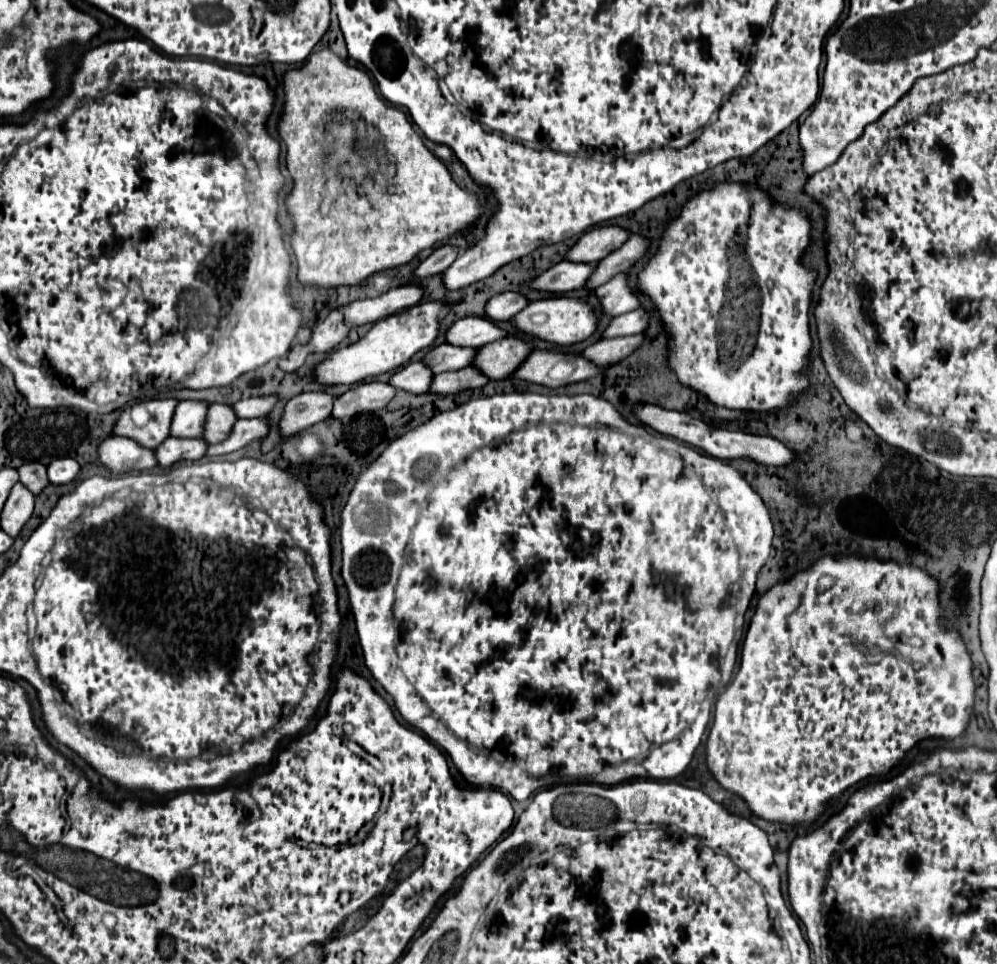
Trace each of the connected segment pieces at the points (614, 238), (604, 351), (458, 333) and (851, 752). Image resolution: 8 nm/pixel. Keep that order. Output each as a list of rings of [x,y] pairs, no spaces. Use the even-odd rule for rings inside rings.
[[[617,225],[595,227],[575,243],[575,247],[567,253],[567,259],[579,263],[599,263],[599,259],[605,259],[609,253],[619,249],[629,237],[631,233]]]
[[[645,333],[627,335],[627,337],[613,337],[613,339],[601,339],[595,345],[587,347],[583,351],[583,355],[587,359],[595,361],[597,365],[609,365],[609,363],[621,361],[627,355],[631,355],[635,349],[639,349],[645,343],[645,339],[647,339]]]
[[[487,317],[459,319],[447,331],[447,343],[459,345],[459,347],[475,347],[475,349],[503,337],[507,337],[507,331]]]
[[[819,559],[811,571],[803,571],[789,583],[779,583],[769,589],[751,619],[747,637],[741,649],[741,665],[733,679],[733,683],[719,695],[715,705],[715,721],[709,731],[707,739],[707,765],[713,777],[719,781],[721,787],[737,793],[741,799],[749,803],[749,809],[767,821],[781,821],[781,823],[813,823],[825,809],[825,801],[839,797],[847,787],[867,779],[871,775],[883,775],[893,765],[897,765],[907,749],[927,737],[943,737],[953,739],[959,737],[967,723],[973,709],[975,697],[975,683],[971,677],[971,659],[963,647],[963,641],[955,631],[943,631],[939,627],[939,603],[935,599],[939,585],[933,577],[917,567],[903,567],[893,561],[879,563],[877,559]],[[823,575],[831,575],[833,585],[829,589],[819,589],[819,581]]]

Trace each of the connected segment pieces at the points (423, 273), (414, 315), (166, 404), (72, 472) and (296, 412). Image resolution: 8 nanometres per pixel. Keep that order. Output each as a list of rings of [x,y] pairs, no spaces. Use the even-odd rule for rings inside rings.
[[[441,245],[415,269],[415,279],[421,281],[435,273],[443,273],[457,259],[457,255],[459,255],[459,249],[455,245]]]
[[[423,301],[403,313],[377,321],[373,329],[365,337],[361,337],[357,343],[339,347],[323,363],[319,363],[315,367],[315,379],[327,385],[337,385],[337,383],[351,385],[351,383],[363,381],[365,377],[375,377],[375,375],[393,371],[397,367],[403,367],[405,363],[411,361],[415,353],[429,349],[435,343],[439,335],[439,327],[441,327],[441,317],[445,317],[447,309],[449,305],[443,301]]]
[[[151,399],[151,401],[145,401],[143,407],[149,411],[149,421],[143,427],[133,423],[131,409],[127,407],[123,411],[121,419],[117,421],[117,425],[113,429],[113,435],[131,437],[141,445],[155,449],[171,435],[171,419],[175,415],[177,405],[179,405],[177,399]]]
[[[61,457],[61,459],[53,459],[47,467],[47,475],[49,481],[53,485],[65,485],[71,483],[75,479],[75,475],[79,473],[79,463],[73,457]]]
[[[325,391],[301,393],[289,399],[285,405],[285,415],[281,419],[281,433],[289,437],[331,417],[335,399],[335,395],[329,395]]]

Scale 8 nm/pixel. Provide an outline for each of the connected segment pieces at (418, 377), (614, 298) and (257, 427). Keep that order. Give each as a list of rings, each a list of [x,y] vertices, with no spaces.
[[[415,361],[409,363],[407,367],[403,367],[401,371],[397,371],[391,377],[391,385],[403,389],[403,391],[411,391],[411,393],[427,393],[431,383],[433,383],[435,373],[431,371],[429,365]]]
[[[619,273],[605,285],[597,287],[597,295],[603,303],[603,311],[611,317],[623,315],[641,305],[639,293],[629,285],[629,273]]]
[[[257,417],[257,419],[239,419],[229,435],[227,441],[217,443],[217,445],[209,445],[207,455],[225,455],[225,453],[233,453],[245,445],[249,445],[251,441],[257,439],[265,439],[267,433],[271,429],[271,421],[267,417]]]

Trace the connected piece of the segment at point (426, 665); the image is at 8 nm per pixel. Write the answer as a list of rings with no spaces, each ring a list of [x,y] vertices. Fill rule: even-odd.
[[[511,391],[493,397],[471,399],[451,411],[443,411],[431,417],[429,421],[425,421],[423,425],[395,439],[367,467],[367,471],[361,473],[341,515],[343,581],[349,591],[349,601],[355,615],[357,635],[361,641],[367,669],[381,683],[381,687],[393,697],[401,717],[411,727],[427,735],[427,739],[431,739],[435,745],[445,749],[455,769],[463,775],[463,779],[469,785],[497,789],[513,797],[515,801],[527,801],[541,787],[555,787],[567,783],[617,785],[639,777],[673,779],[689,767],[707,727],[707,721],[703,725],[703,719],[699,721],[695,717],[699,715],[699,711],[703,711],[703,701],[707,699],[709,689],[721,683],[719,661],[725,657],[725,653],[738,653],[739,650],[735,642],[737,599],[753,597],[755,579],[771,553],[771,541],[773,541],[773,525],[767,507],[759,497],[759,493],[745,481],[745,477],[733,465],[719,461],[711,455],[705,455],[675,439],[651,435],[651,431],[645,425],[629,423],[613,403],[595,395],[541,395],[541,393]],[[507,527],[523,527],[523,533],[519,533],[519,539],[515,539],[513,543],[495,545],[495,539],[507,539]]]

